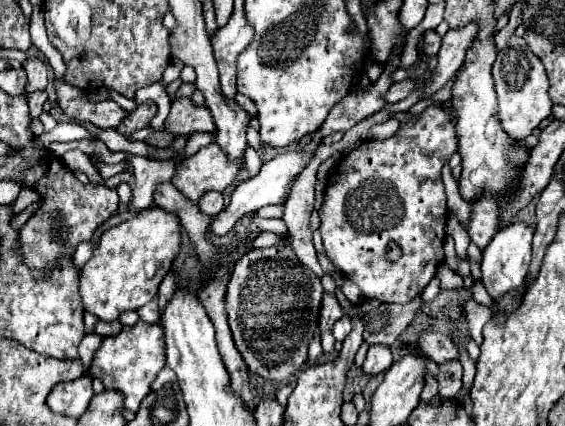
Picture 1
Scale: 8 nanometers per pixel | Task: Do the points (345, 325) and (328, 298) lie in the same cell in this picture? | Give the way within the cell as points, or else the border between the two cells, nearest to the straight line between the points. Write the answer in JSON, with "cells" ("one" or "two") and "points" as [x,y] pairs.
{"cells":"two","points":[[336,341],[336,339],[334,339],[334,336],[332,335],[332,327],[333,324],[338,319],[342,319],[342,317],[345,314]]}

